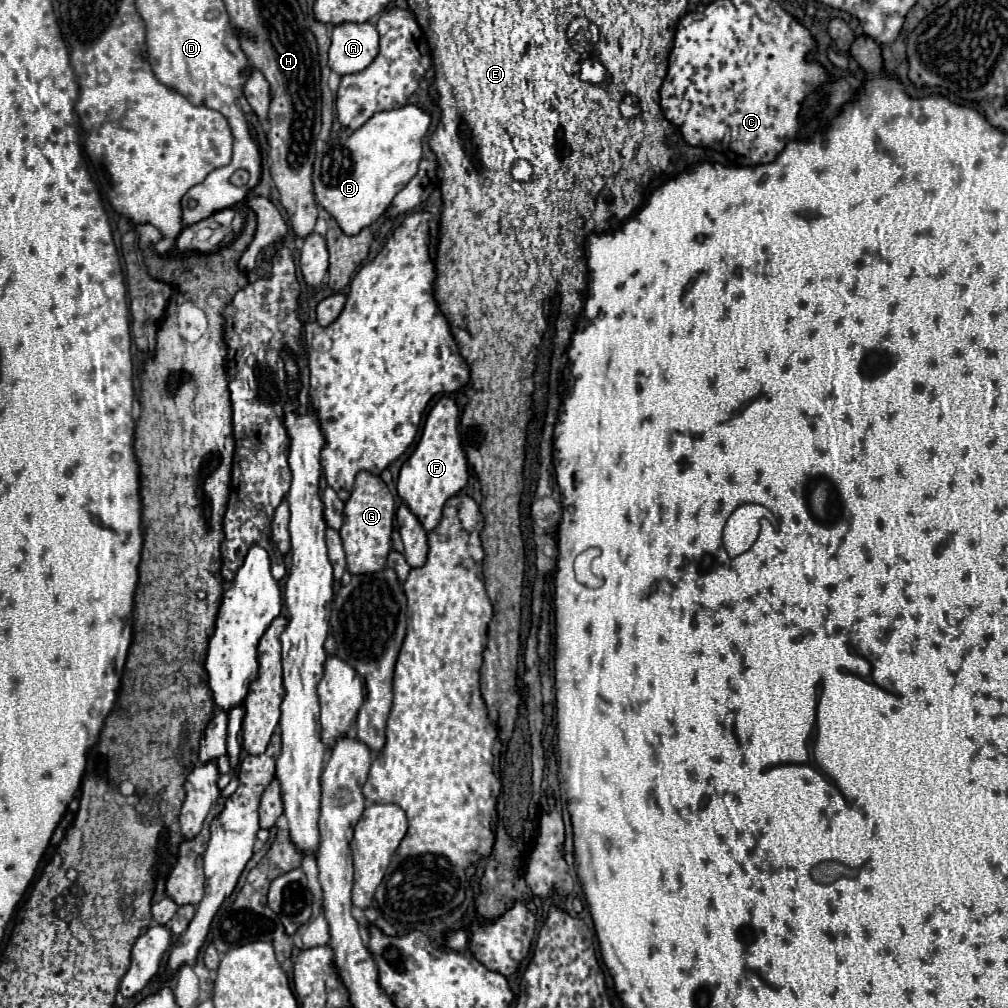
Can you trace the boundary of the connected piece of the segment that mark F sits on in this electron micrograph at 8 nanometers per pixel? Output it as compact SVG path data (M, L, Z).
M442 396L430 408L420 442L400 468L396 484L398 496L418 516L426 532L430 532L438 526L446 500L452 498L456 492L460 492L466 486L466 482L468 482L468 464L458 436L458 406L452 398Z

